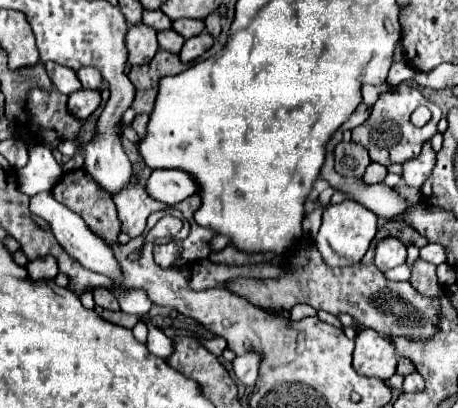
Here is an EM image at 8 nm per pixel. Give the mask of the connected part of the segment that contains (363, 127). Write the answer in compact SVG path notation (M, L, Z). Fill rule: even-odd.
M400 84L398 92L394 92L394 94L382 94L378 98L378 102L372 106L370 118L364 124L360 124L360 126L356 126L352 130L352 140L358 142L358 144L362 144L368 150L372 162L378 162L378 164L384 164L384 166L404 164L406 160L418 156L418 152L422 148L422 142L430 140L438 132L438 120L440 120L440 116L442 116L440 108L434 102L430 102L418 88L412 88L408 84ZM422 104L432 110L432 118L430 118L430 122L426 126L418 128L418 126L414 126L410 122L410 114L418 106L422 106Z

